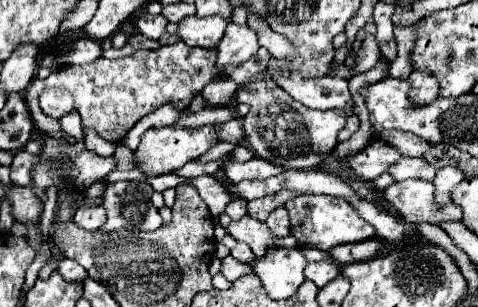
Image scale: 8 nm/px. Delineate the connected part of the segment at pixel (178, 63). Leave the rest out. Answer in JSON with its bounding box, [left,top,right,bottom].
[26,42,270,144]

